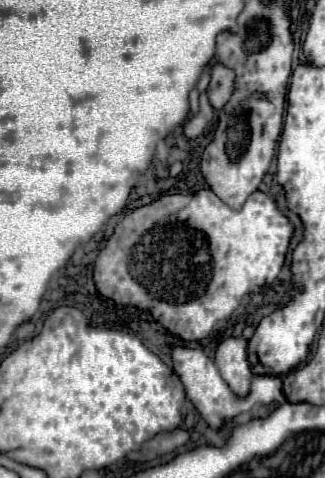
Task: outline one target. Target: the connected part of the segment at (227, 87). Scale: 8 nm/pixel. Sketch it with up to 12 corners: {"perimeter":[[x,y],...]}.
{"perimeter":[[215,65],[207,95],[215,109],[229,101],[235,73]]}

